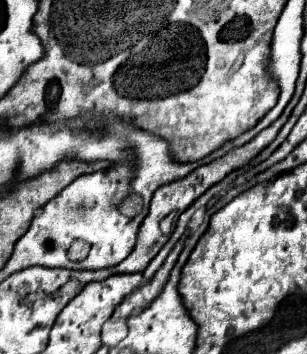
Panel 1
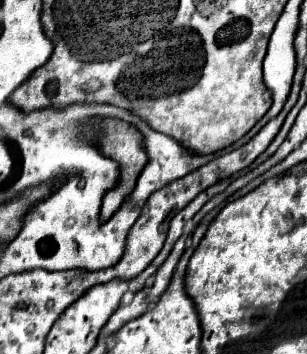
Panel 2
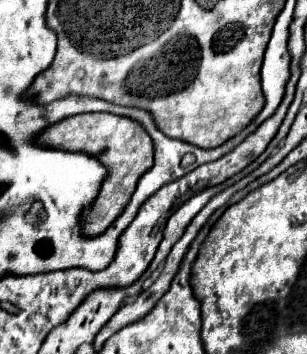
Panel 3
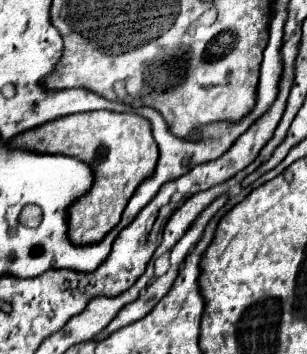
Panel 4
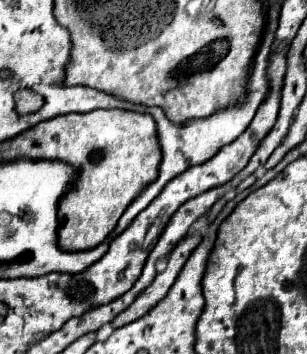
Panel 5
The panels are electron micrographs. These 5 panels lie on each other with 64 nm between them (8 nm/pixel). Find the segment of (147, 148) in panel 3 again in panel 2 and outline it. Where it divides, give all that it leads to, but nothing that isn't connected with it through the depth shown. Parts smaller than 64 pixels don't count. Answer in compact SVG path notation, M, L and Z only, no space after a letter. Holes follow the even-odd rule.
M110 120L100 126L100 148L106 156L114 158L120 164L120 182L114 190L110 190L104 196L102 202L102 220L108 220L116 208L130 196L130 192L136 186L138 174L142 172L146 164L146 152L142 148L142 138L140 134L128 126L120 124L120 120Z

